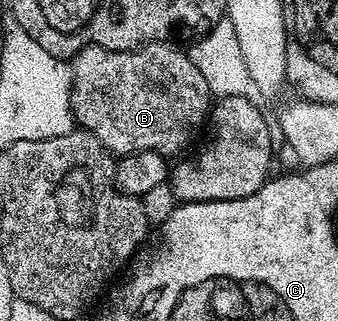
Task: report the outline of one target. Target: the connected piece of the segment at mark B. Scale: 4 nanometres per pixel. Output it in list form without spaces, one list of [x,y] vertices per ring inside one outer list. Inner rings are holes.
[[[157,42],[154,44],[142,44],[139,48],[131,48],[125,52],[118,50],[110,50],[102,47],[101,44],[88,44],[81,52],[76,53],[70,61],[72,70],[72,114],[75,123],[79,125],[83,131],[94,134],[94,138],[98,138],[98,142],[102,142],[102,146],[106,146],[106,150],[117,158],[133,156],[135,152],[160,152],[165,158],[179,157],[184,147],[191,142],[196,136],[196,131],[205,127],[206,121],[210,115],[210,93],[206,86],[206,78],[202,78],[202,74],[198,70],[198,66],[194,66],[191,55],[187,51],[184,52],[183,47],[177,46],[172,42]]]

